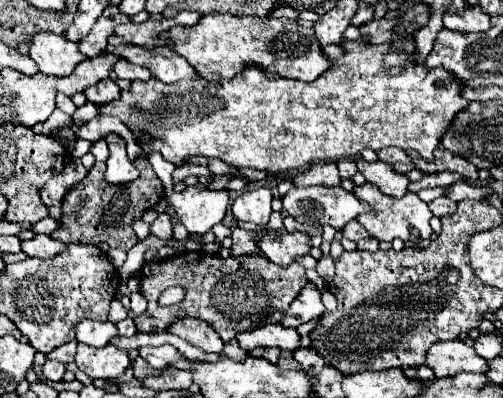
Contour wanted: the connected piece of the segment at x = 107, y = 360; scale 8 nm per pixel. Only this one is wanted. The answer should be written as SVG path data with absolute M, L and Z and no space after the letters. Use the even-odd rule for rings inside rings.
M79 343L75 353L75 363L91 379L117 379L125 373L129 357L125 349L117 349L111 343L101 349Z

